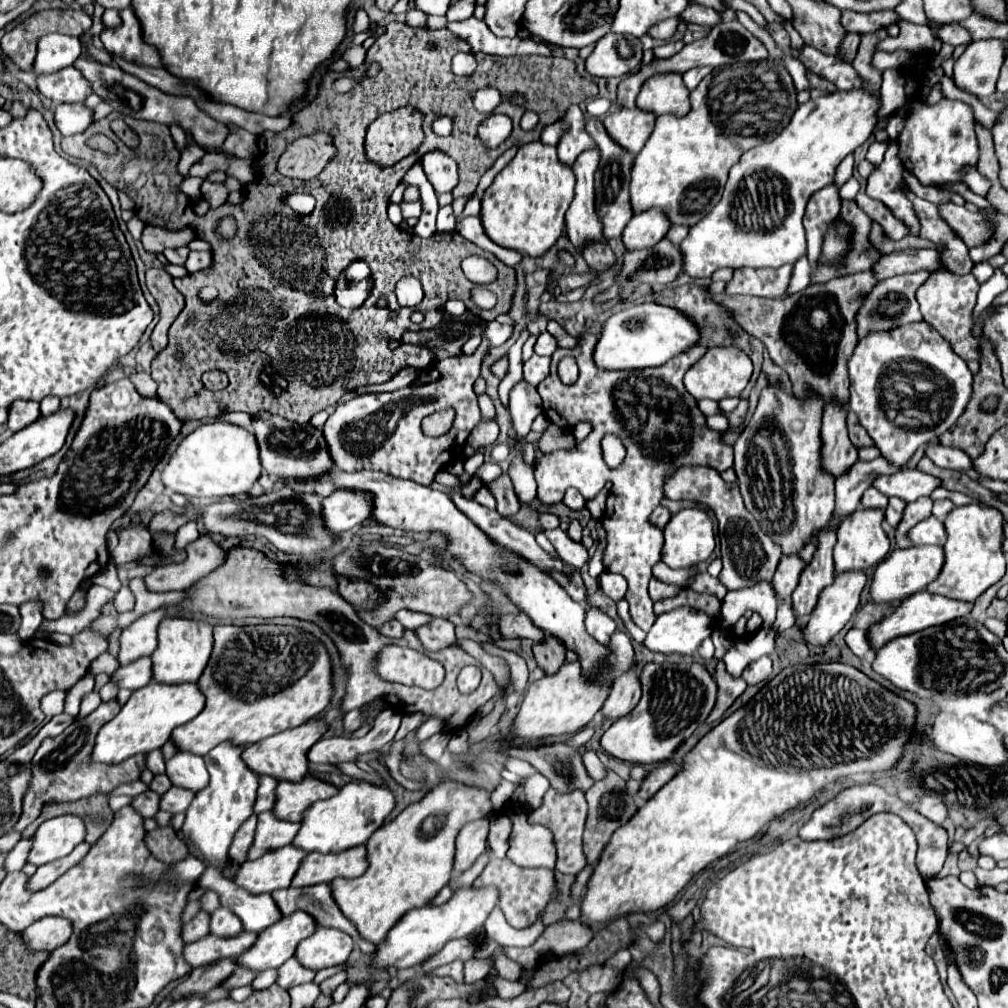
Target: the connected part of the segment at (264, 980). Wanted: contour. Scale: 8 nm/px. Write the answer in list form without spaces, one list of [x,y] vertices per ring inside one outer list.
[[[264,971],[264,973],[256,975],[256,979],[250,983],[250,987],[254,991],[262,991],[262,989],[270,987],[274,981],[276,981],[276,971]]]

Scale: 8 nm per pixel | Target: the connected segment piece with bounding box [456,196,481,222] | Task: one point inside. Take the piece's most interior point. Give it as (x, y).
(473, 206)

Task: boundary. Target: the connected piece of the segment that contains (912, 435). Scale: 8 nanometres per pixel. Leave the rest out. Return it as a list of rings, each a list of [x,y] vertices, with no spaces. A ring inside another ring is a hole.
[[[926,321],[902,325],[890,331],[870,331],[858,339],[848,361],[850,401],[854,411],[874,439],[882,457],[904,465],[914,451],[938,439],[966,411],[972,397],[972,373],[952,345]],[[900,385],[910,385],[912,395],[904,397]],[[926,401],[926,407],[922,407]]]

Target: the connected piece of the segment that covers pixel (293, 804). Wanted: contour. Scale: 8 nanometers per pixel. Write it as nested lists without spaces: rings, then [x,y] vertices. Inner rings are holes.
[[[306,775],[298,783],[282,781],[276,787],[276,803],[272,807],[272,813],[282,821],[300,821],[302,811],[308,809],[318,799],[334,797],[338,789],[314,775]]]

